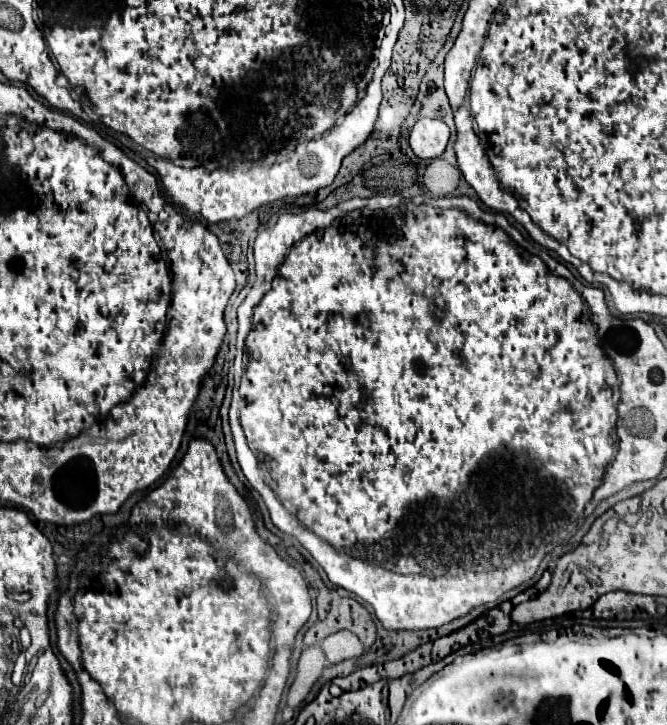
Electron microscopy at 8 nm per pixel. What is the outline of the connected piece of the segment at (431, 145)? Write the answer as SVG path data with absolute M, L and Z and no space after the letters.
M419 118L409 132L409 146L415 152L415 156L431 160L445 152L449 136L451 136L449 126L443 120Z

